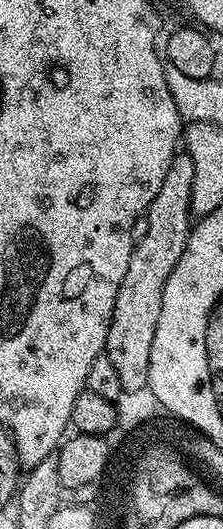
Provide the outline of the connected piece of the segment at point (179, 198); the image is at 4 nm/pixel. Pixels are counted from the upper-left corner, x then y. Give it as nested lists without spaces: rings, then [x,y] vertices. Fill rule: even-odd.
[[[187,153],[173,156],[167,169],[167,177],[163,177],[163,185],[159,185],[159,193],[151,201],[149,210],[144,217],[148,222],[147,237],[134,243],[131,261],[127,261],[127,273],[123,273],[123,285],[119,285],[119,293],[115,297],[115,309],[111,317],[111,325],[107,333],[103,354],[111,357],[115,365],[115,374],[125,391],[145,391],[149,385],[149,370],[151,369],[151,341],[155,341],[155,325],[159,325],[159,309],[163,309],[163,285],[167,285],[167,277],[171,277],[171,269],[179,265],[179,257],[183,257],[183,249],[187,249],[189,232],[191,230],[191,193],[195,181],[195,165]]]

